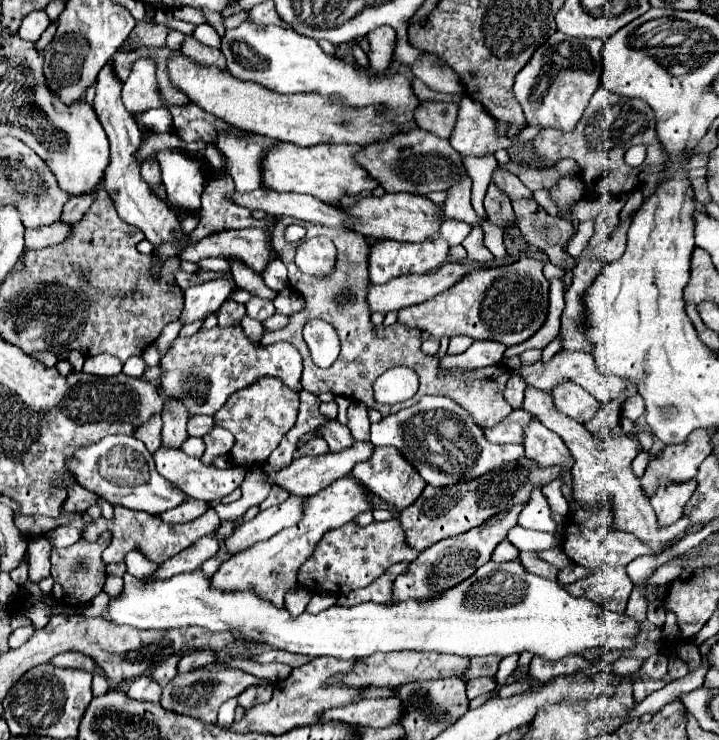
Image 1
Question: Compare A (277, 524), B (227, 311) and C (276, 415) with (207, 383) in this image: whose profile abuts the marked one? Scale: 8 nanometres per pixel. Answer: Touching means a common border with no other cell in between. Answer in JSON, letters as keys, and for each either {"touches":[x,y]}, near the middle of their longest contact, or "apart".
{"A":"apart","B":{"touches":[228,325]},"C":{"touches":[254,384]}}

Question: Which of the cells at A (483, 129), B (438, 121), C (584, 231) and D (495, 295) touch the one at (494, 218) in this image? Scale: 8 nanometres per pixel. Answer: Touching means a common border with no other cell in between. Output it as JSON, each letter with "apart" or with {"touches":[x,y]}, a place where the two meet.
{"A":"apart","B":"apart","C":"apart","D":"apart"}

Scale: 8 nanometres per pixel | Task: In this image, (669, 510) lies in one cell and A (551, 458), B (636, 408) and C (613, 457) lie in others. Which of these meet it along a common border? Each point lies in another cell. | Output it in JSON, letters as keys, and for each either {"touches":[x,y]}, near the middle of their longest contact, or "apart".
{"A":"apart","B":"apart","C":{"touches":[656,518]}}

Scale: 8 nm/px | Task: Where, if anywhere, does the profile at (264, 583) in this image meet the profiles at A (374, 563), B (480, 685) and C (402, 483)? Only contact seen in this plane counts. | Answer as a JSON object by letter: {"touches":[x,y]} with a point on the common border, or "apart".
{"A":{"touches":[317,543]},"B":"apart","C":{"touches":[362,484]}}

